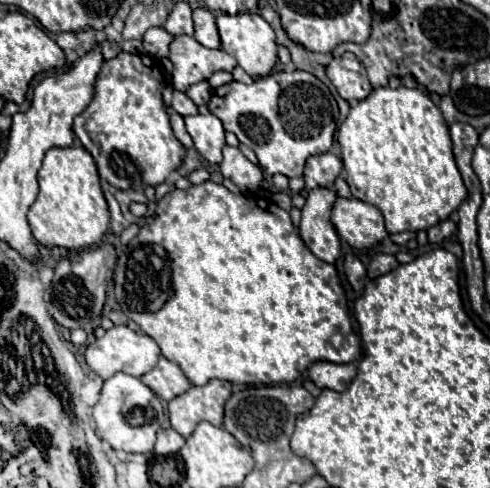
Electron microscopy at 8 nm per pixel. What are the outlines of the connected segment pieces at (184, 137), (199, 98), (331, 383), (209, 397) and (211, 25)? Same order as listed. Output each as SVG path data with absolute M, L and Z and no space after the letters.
M172 111L170 114L170 124L175 136L183 144L183 146L187 150L192 148L194 146L193 141L186 131L184 118L178 113Z
M199 82L199 84L193 84L193 86L189 86L187 88L187 96L197 104L197 106L201 106L201 104L207 104L209 102L209 96L211 96L211 86L209 86L209 82Z
M315 362L309 368L309 378L319 388L333 388L341 392L341 388L349 386L349 380L357 374L357 366L353 362L349 364L333 364L333 362Z
M211 380L205 386L191 386L187 392L175 396L169 402L171 426L187 438L193 428L207 420L213 426L221 426L225 400L231 396L231 384L227 380Z
M207 8L193 10L193 24L195 24L195 40L207 48L221 48L219 32L213 14Z

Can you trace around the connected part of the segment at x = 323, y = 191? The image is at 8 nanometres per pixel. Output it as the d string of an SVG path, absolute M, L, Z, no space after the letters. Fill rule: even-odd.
M315 188L309 192L299 224L299 234L307 248L329 264L335 264L341 254L341 242L337 240L337 232L333 232L333 224L329 224L329 208L333 208L335 198L333 188Z

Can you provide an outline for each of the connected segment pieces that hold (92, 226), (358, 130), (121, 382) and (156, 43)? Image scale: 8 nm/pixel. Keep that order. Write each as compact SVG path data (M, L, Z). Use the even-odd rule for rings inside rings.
M79 144L51 148L39 170L39 194L27 212L31 232L43 246L63 246L67 250L95 246L109 228L109 208L99 184L93 156Z
M373 88L373 92L351 106L345 122L337 132L345 180L357 200L373 204L385 218L389 234L405 230L423 230L439 220L449 218L467 196L467 188L457 170L447 122L431 98L419 88Z
M119 372L119 374L115 374L115 376L111 376L109 380L105 380L105 384L103 384L103 388L101 388L101 396L99 396L99 402L95 404L95 408L93 408L93 420L95 420L95 426L97 426L97 430L101 432L101 436L113 446L115 451L117 452L117 456L120 458L120 461L126 462L128 456L130 456L130 461L133 461L133 464L139 465L144 464L145 460L148 459L148 470L149 470L149 460L152 459L155 453L150 456L146 456L145 454L151 454L153 452L153 446L155 446L155 434L157 434L157 430L161 428L161 424L163 424L163 420L165 420L165 414L163 414L163 406L161 406L161 400L151 392L151 388L147 388L145 384L141 384L141 380L139 378L135 378L135 376L129 376L129 374L123 374L123 372Z
M149 28L143 38L143 48L149 56L159 60L159 58L167 56L171 40L173 40L173 36L169 36L169 32L165 32L163 28Z

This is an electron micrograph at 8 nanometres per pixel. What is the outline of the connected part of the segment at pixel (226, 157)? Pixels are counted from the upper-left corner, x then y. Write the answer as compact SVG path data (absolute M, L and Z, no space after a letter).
M225 146L223 148L223 162L219 164L223 178L229 178L243 194L251 194L259 188L263 174L261 168L251 164L239 148Z

